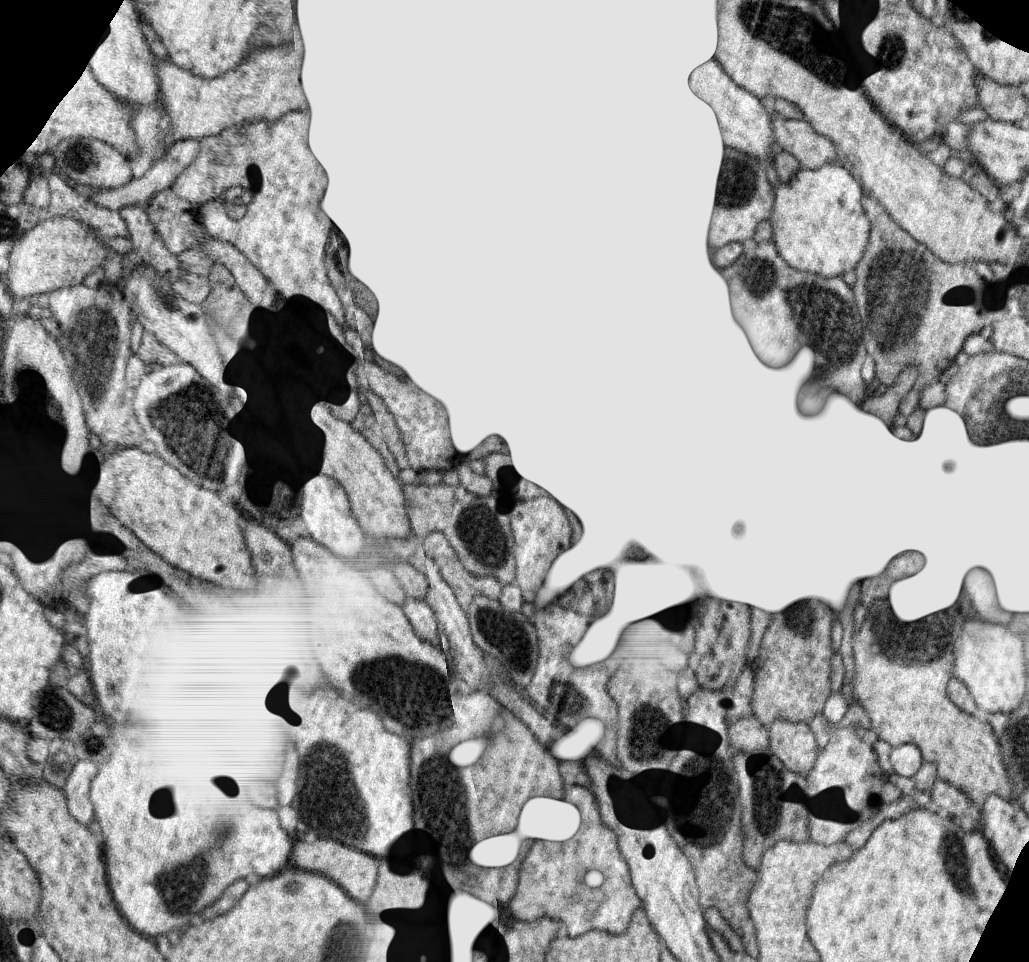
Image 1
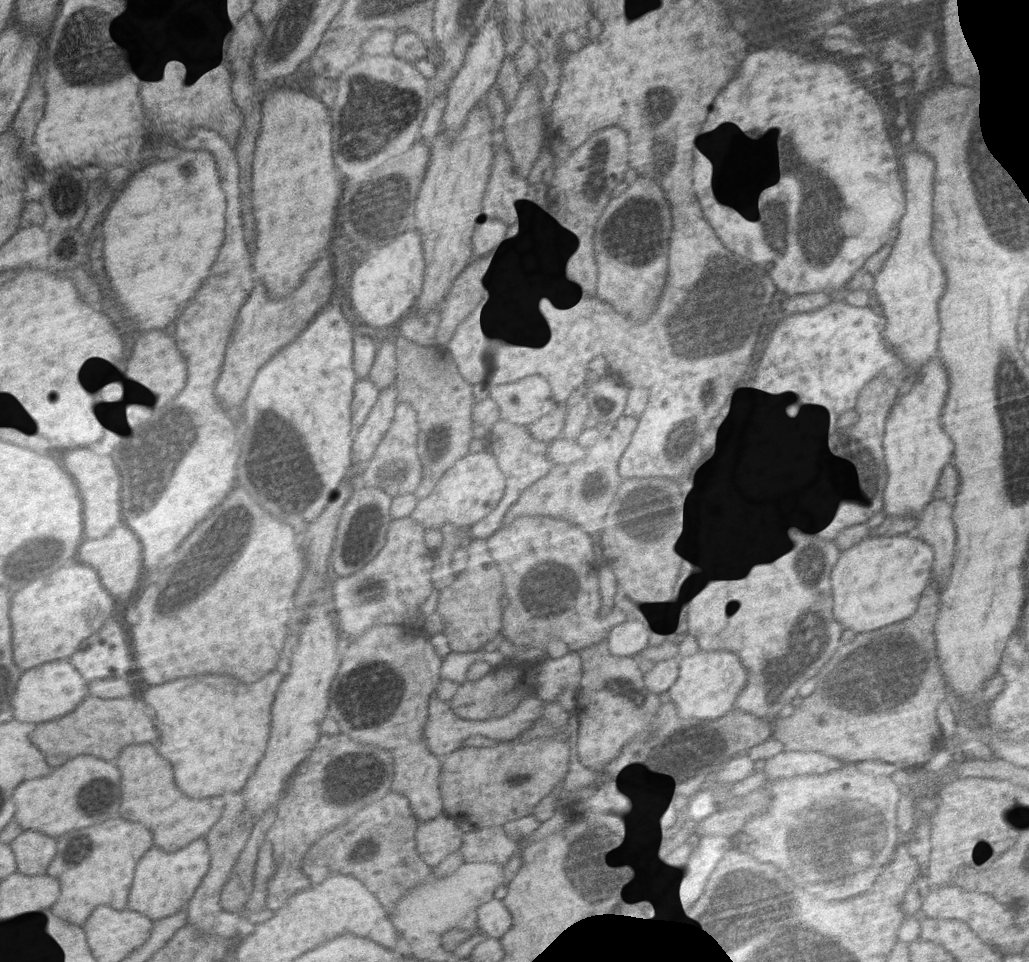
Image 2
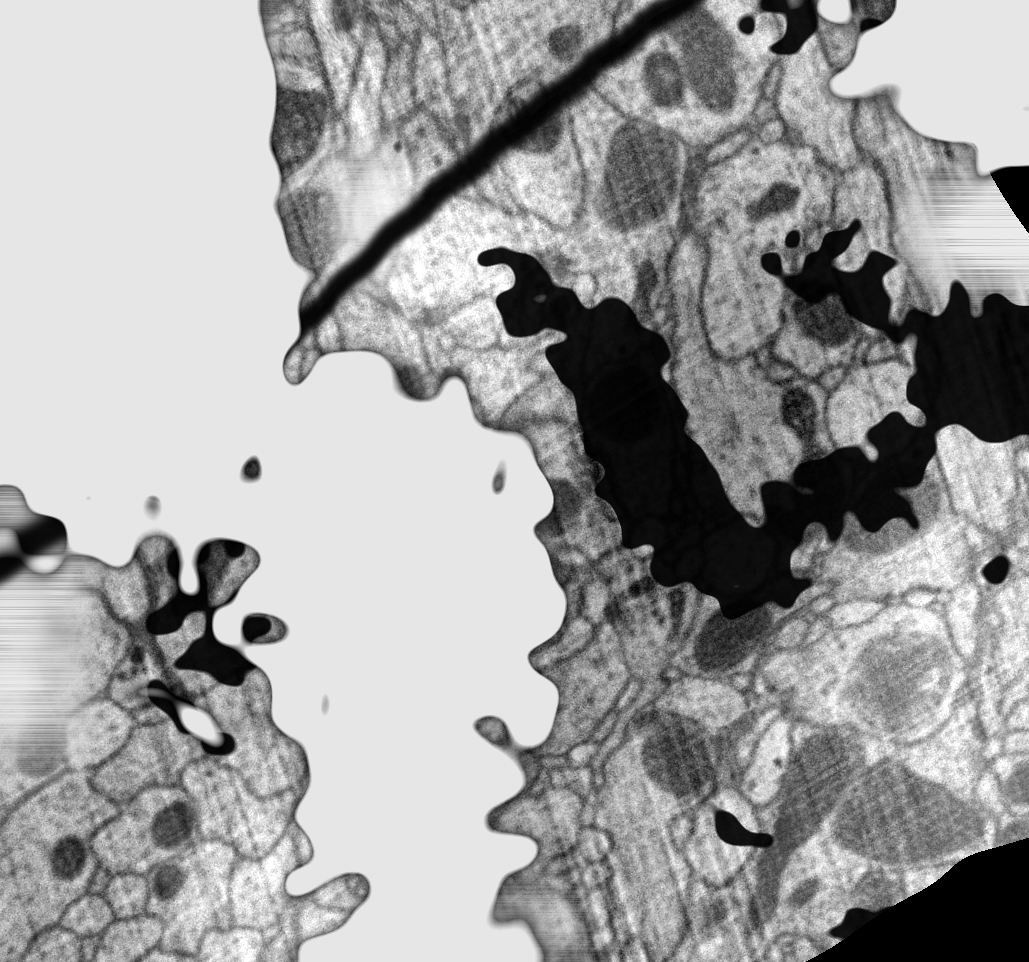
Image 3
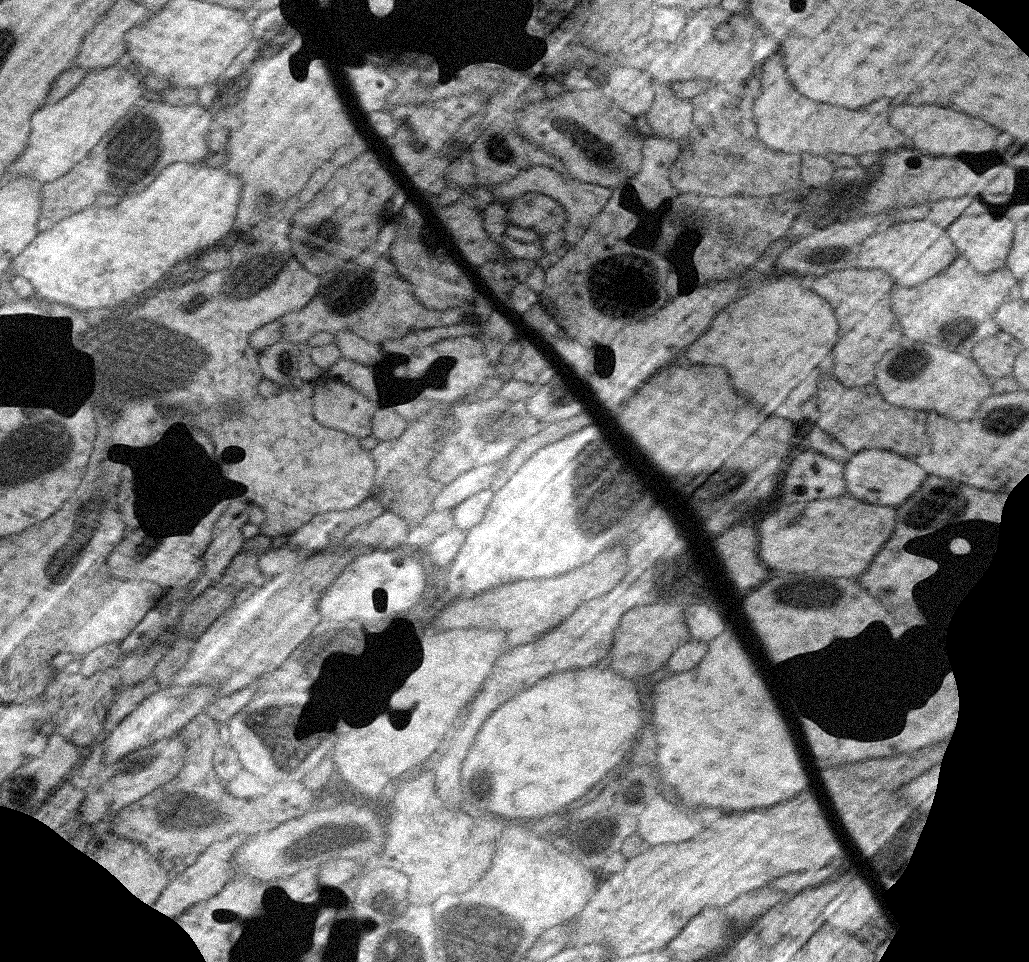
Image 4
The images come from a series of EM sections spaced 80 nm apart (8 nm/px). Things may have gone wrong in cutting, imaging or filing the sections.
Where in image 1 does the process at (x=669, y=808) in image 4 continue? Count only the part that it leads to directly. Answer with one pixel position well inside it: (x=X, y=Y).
(x=76, y=788)

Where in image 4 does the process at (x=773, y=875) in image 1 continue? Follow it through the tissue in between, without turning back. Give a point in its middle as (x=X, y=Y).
(x=788, y=123)

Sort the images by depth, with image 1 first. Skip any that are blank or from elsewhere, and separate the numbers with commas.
1, 3, 2, 4

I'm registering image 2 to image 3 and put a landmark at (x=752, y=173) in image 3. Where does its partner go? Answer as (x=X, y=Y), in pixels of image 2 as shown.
(x=832, y=327)

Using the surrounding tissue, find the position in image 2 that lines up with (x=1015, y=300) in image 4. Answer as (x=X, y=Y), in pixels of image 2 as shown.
(x=50, y=908)

